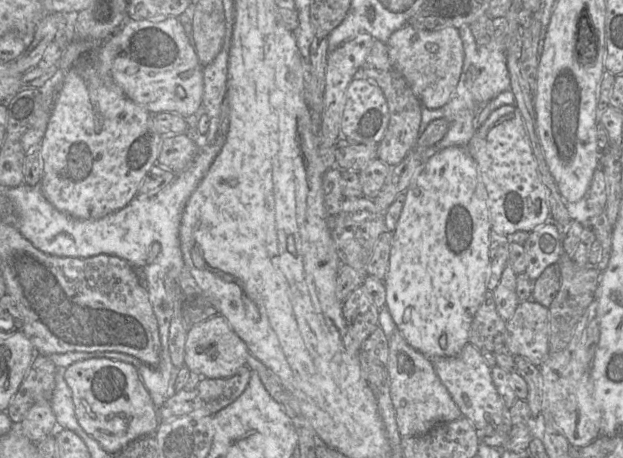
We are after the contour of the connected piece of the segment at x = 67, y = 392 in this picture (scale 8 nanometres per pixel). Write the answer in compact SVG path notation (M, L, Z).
M62 370L56 375L51 407L56 416L57 429L69 429L78 436L86 433L77 420L72 391L64 379Z

